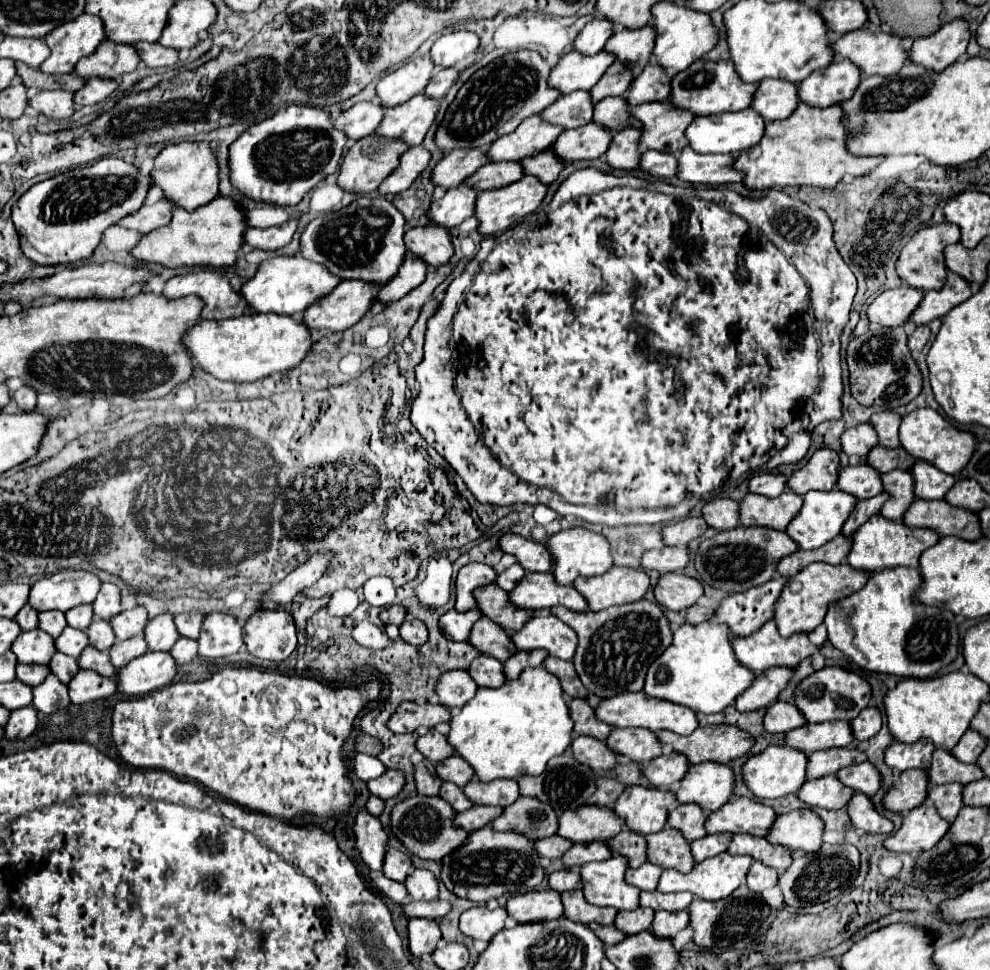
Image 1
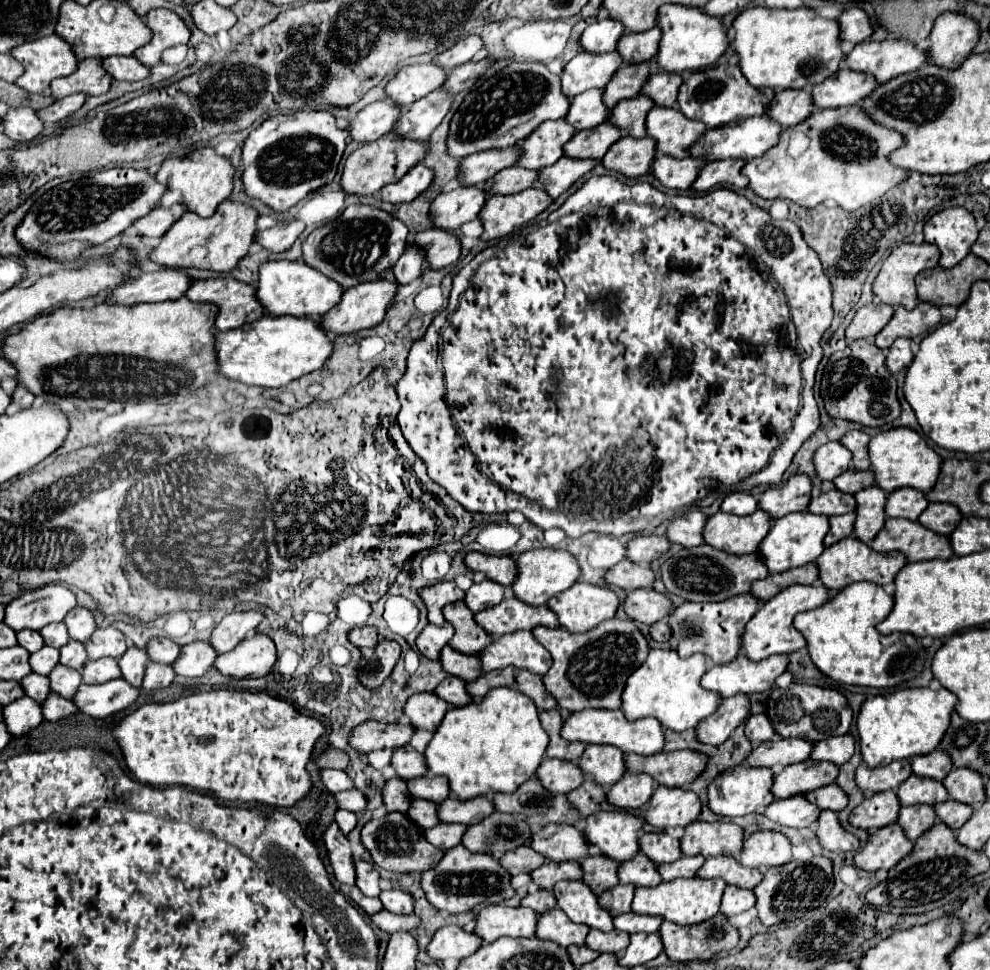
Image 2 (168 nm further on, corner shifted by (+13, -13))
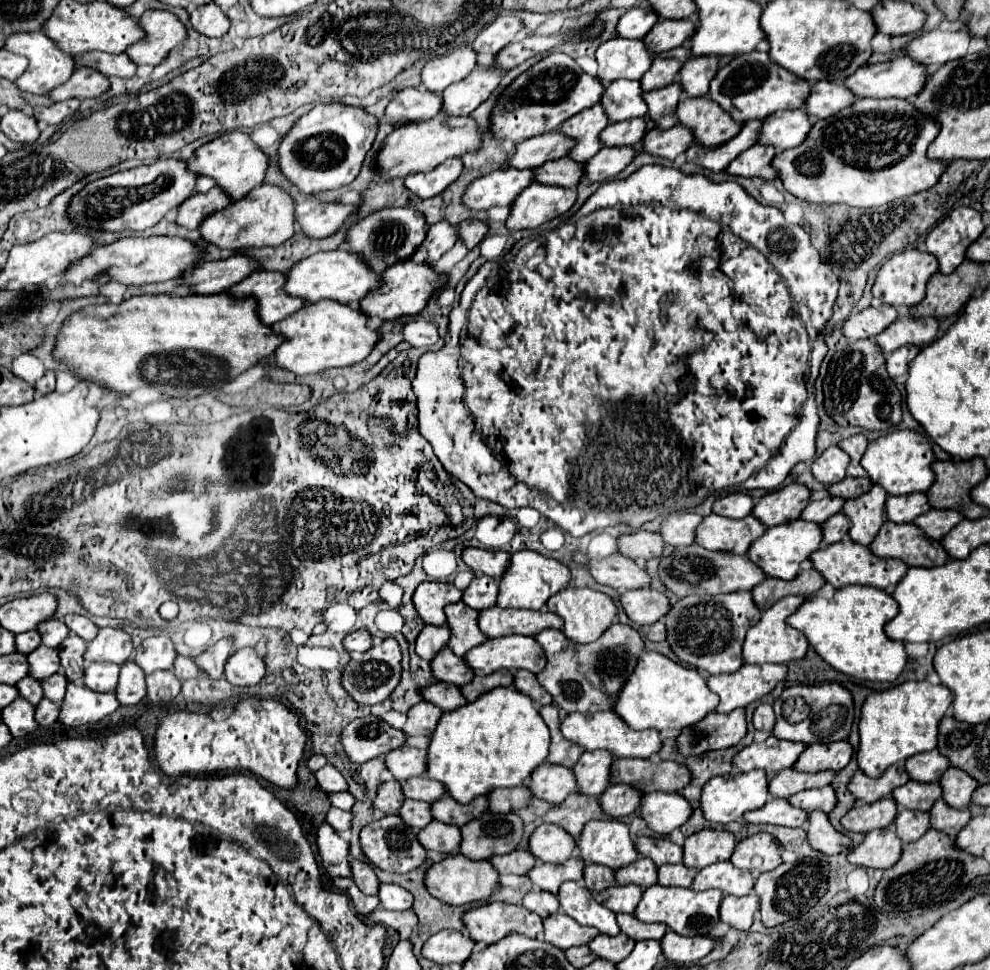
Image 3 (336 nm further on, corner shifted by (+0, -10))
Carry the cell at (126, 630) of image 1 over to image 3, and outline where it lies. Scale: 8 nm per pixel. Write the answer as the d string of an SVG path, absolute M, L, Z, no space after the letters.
M103 627L103 629L99 629L97 637L87 645L83 659L123 665L125 661L129 661L131 653L133 653L133 645L131 645L129 633L125 633L123 629Z

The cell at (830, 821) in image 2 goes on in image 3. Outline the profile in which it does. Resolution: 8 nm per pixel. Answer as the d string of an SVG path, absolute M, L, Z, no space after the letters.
M811 811L807 825L807 841L809 845L825 855L837 855L841 851L847 851L851 845L851 839L845 837L843 833L839 833L837 829L831 827L827 815L823 811Z

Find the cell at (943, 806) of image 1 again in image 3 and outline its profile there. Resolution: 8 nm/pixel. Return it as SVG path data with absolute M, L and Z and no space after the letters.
M901 809L897 815L899 817L895 817L893 827L895 827L897 837L903 843L913 843L921 835L925 835L925 831L929 829L929 819L927 819L925 811L907 811L907 809Z

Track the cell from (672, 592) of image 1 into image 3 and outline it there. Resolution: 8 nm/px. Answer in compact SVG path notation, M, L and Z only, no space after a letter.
M635 589L625 591L619 597L627 617L637 625L651 625L665 617L669 611L669 599L653 589Z

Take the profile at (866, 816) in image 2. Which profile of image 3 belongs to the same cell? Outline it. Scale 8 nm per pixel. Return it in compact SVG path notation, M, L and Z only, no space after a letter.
M891 797L879 799L879 803L871 803L871 807L855 805L851 811L847 811L841 817L841 827L845 831L857 831L867 833L873 829L885 829L891 825L891 819L895 819L897 807Z

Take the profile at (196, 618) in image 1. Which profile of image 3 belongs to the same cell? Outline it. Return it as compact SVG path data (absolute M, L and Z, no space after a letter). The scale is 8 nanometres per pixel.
M155 635L145 639L133 653L133 661L143 669L145 675L159 671L159 669L171 669L177 653L167 635Z

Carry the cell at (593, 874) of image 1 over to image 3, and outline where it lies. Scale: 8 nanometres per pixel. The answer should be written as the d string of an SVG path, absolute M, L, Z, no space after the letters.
M567 881L559 887L557 899L559 899L559 905L563 907L563 911L569 917L573 917L579 925L595 927L603 935L611 935L611 937L619 935L615 913L607 911L607 907L595 903L593 893L587 891L587 887L583 887L575 881Z

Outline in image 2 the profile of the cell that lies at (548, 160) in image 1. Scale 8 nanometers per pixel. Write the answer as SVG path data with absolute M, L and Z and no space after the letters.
M560 158L552 166L546 166L538 170L536 186L546 190L550 198L558 198L562 192L566 192L580 176L584 176L590 168L594 168L596 160L572 160L572 158Z

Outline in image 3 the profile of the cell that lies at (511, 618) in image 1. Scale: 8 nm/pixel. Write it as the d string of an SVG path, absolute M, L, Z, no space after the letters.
M453 603L445 607L447 615L447 627L451 629L451 637L447 647L457 655L463 657L469 649L475 645L487 641L487 637L481 633L477 625L477 611L467 607L465 603Z

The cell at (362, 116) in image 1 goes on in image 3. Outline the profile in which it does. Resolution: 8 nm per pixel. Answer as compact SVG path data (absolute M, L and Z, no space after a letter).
M405 87L387 105L387 117L397 119L401 125L435 117L443 109L443 97L425 87Z

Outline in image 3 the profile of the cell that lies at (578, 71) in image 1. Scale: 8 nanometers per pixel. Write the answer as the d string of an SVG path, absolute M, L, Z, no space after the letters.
M615 37L605 41L597 49L599 71L597 77L603 83L615 79L641 79L653 63L653 55L647 51L643 39Z

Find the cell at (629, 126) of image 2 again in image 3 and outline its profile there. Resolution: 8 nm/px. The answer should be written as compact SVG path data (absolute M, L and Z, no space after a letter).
M677 81L671 83L669 87L653 89L653 91L645 93L645 103L649 107L649 117L655 121L657 127L669 129L669 127L675 127L679 123L679 119L675 115L675 109L677 109L677 103L679 103L681 95L683 95L683 89Z

